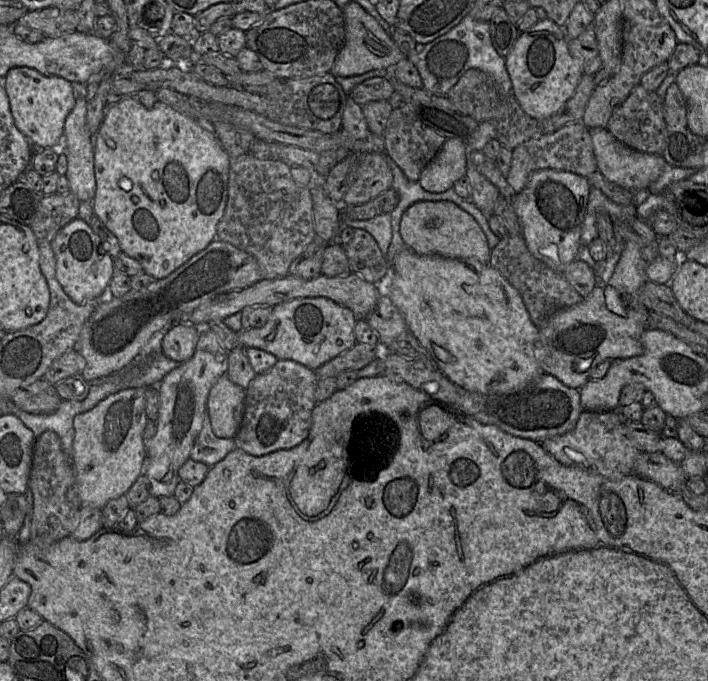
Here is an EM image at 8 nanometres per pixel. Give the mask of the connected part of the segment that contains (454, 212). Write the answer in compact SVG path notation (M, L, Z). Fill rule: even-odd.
M419 201L408 207L400 221L400 235L408 249L419 255L476 259L488 264L490 248L477 221L451 201Z

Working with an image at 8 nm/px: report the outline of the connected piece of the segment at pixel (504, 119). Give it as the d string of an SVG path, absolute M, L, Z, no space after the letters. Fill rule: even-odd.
M471 69L464 73L446 96L463 114L472 117L478 123L492 123L496 130L496 139L503 147L513 150L532 138L551 134L570 123L581 122L594 88L594 76L583 74L571 98L557 113L545 119L535 119L527 115L514 94L501 95L493 78L479 69Z

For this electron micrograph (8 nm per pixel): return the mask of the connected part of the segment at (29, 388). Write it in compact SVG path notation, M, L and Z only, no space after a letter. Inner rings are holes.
M44 379L18 388L12 400L19 409L32 414L53 413L62 401L55 386Z

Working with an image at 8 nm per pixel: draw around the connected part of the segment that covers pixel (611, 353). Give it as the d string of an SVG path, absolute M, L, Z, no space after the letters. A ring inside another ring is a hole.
M625 241L619 260L611 277L599 282L588 296L570 307L563 308L554 314L539 329L536 341L535 358L541 373L554 376L568 387L580 389L587 381L591 371L601 362L638 356L643 352L642 334L648 329L650 311L640 302L639 290L647 281L645 268L647 263L641 257L638 245Z

